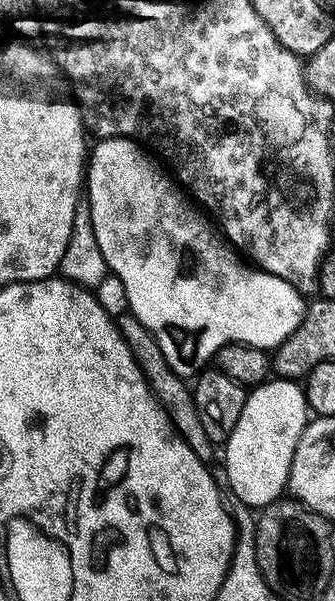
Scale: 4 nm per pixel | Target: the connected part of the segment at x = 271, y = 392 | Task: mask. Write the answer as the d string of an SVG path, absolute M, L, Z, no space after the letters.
M273 378L249 392L243 418L239 418L235 434L223 448L229 484L247 507L264 510L286 495L285 487L289 475L294 475L303 430L310 419L309 403L300 383Z

